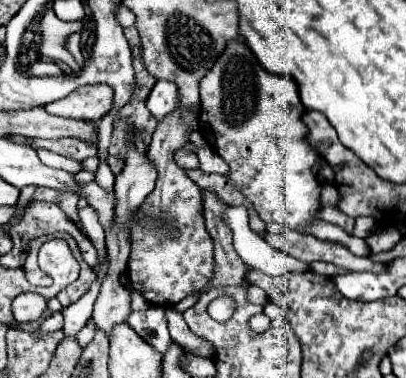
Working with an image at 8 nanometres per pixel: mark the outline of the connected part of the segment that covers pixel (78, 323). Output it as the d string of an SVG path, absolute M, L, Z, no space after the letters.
M94 281L82 299L78 299L76 303L62 309L62 315L64 315L64 331L62 333L64 333L64 337L74 337L86 325L86 321L92 317L92 305L98 297L98 291L100 291L100 281Z

